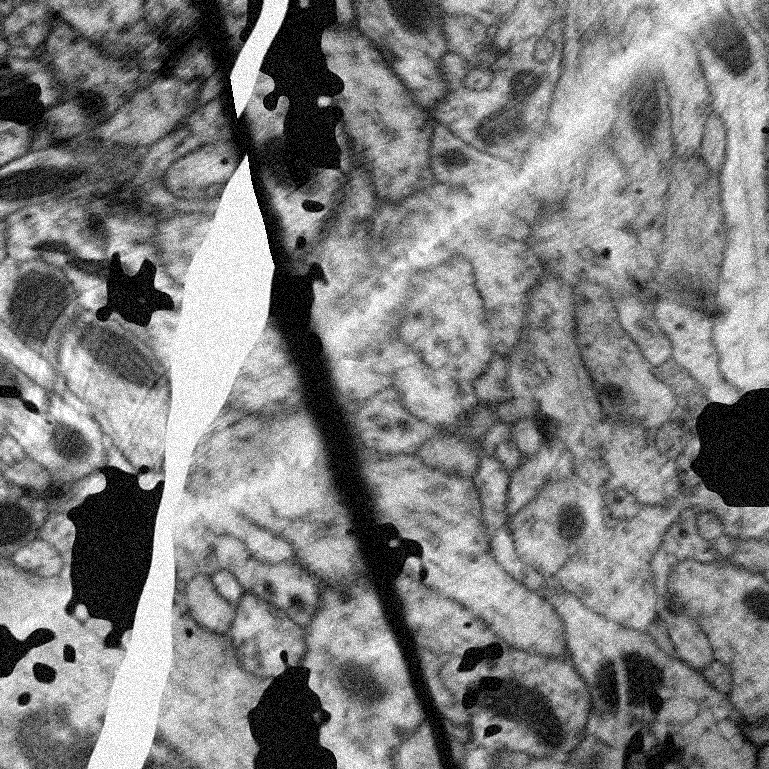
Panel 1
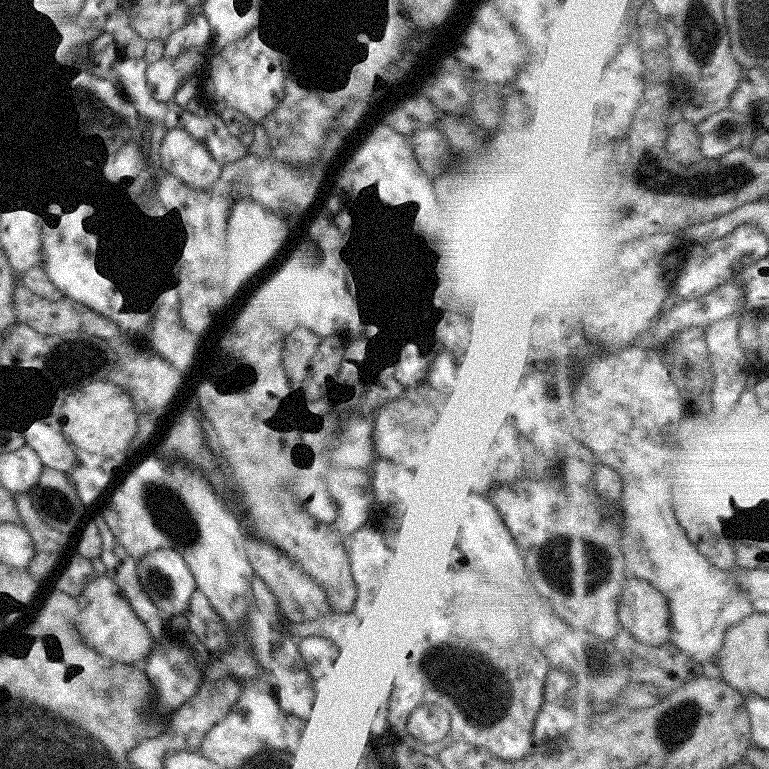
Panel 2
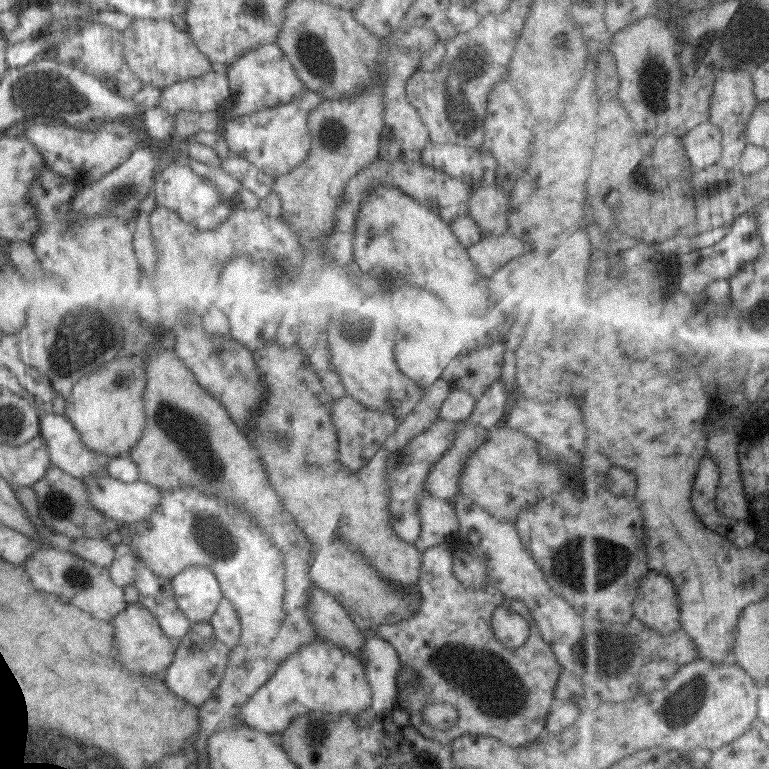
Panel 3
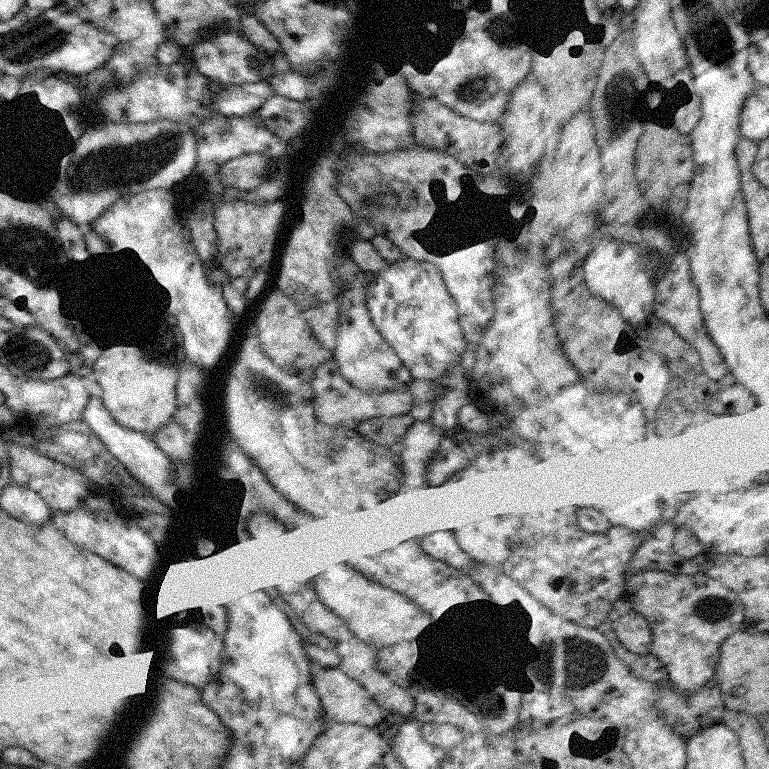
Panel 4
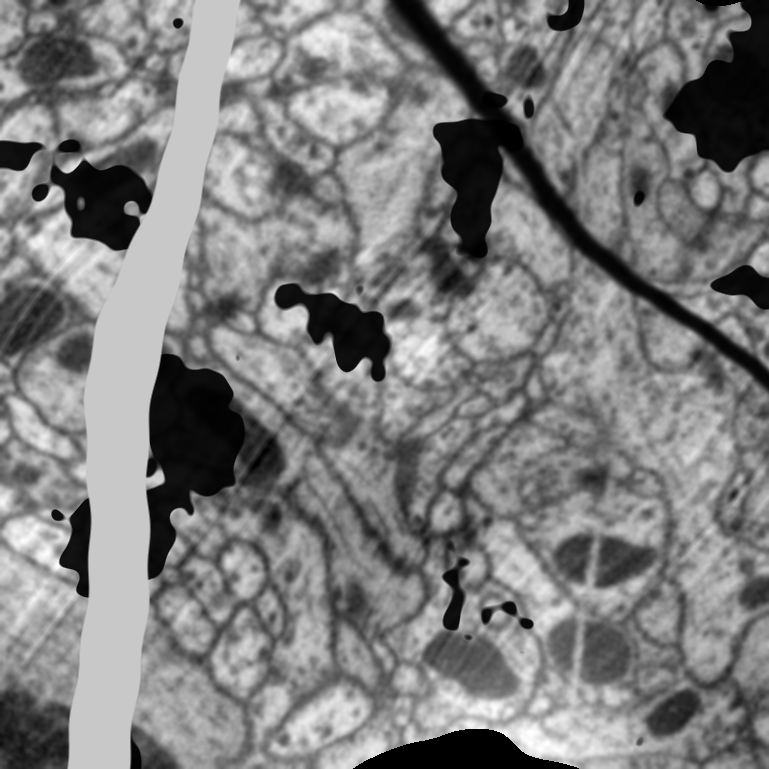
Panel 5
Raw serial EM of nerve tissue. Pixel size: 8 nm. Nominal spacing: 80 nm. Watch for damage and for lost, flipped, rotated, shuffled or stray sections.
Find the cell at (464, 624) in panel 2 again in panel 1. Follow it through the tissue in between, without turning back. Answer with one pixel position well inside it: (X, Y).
(521, 703)

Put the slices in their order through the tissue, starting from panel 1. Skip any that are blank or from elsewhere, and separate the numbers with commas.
1, 4, 5, 3, 2

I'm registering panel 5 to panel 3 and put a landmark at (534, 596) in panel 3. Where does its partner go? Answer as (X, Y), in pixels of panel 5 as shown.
(524, 584)

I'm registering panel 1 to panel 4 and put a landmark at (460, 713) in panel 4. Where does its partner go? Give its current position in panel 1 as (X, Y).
(522, 739)

